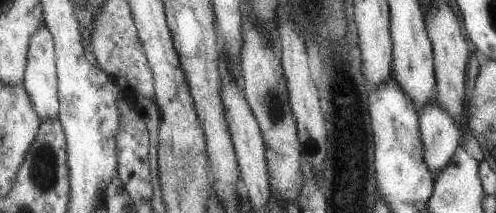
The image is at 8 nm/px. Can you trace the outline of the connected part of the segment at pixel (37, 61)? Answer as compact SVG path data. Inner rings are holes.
M45 26L39 27L29 36L22 82L40 121L58 119L54 43L51 33Z

